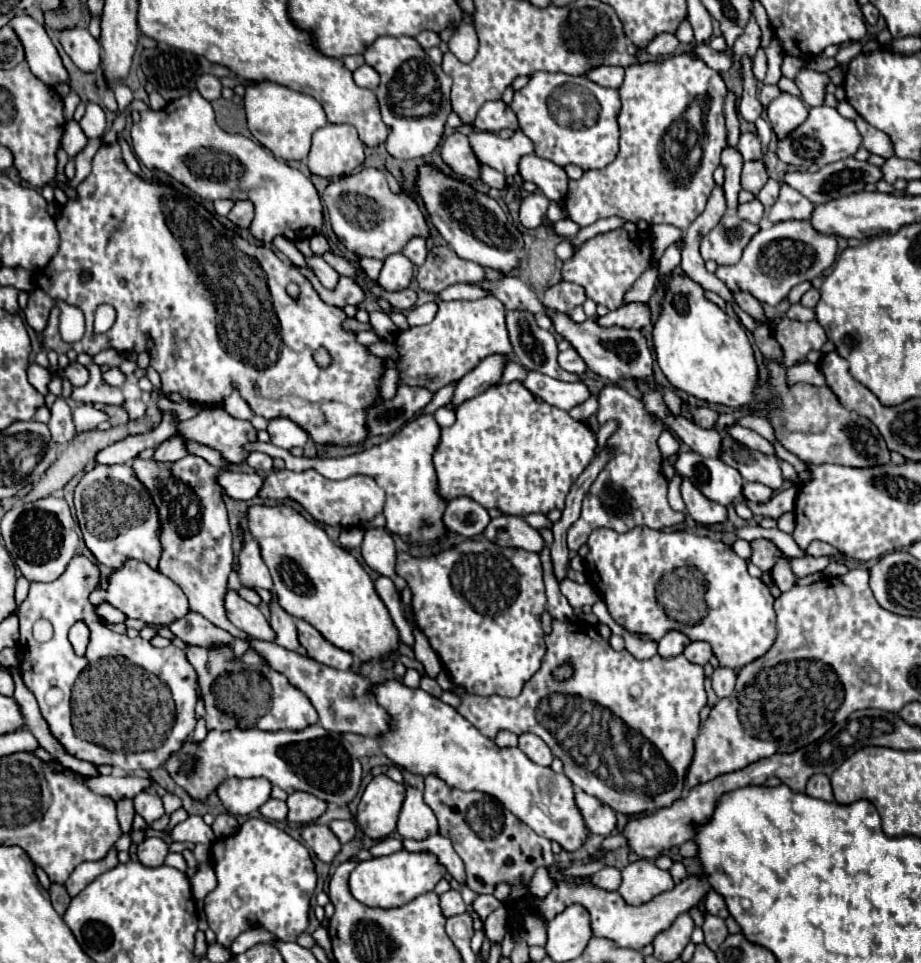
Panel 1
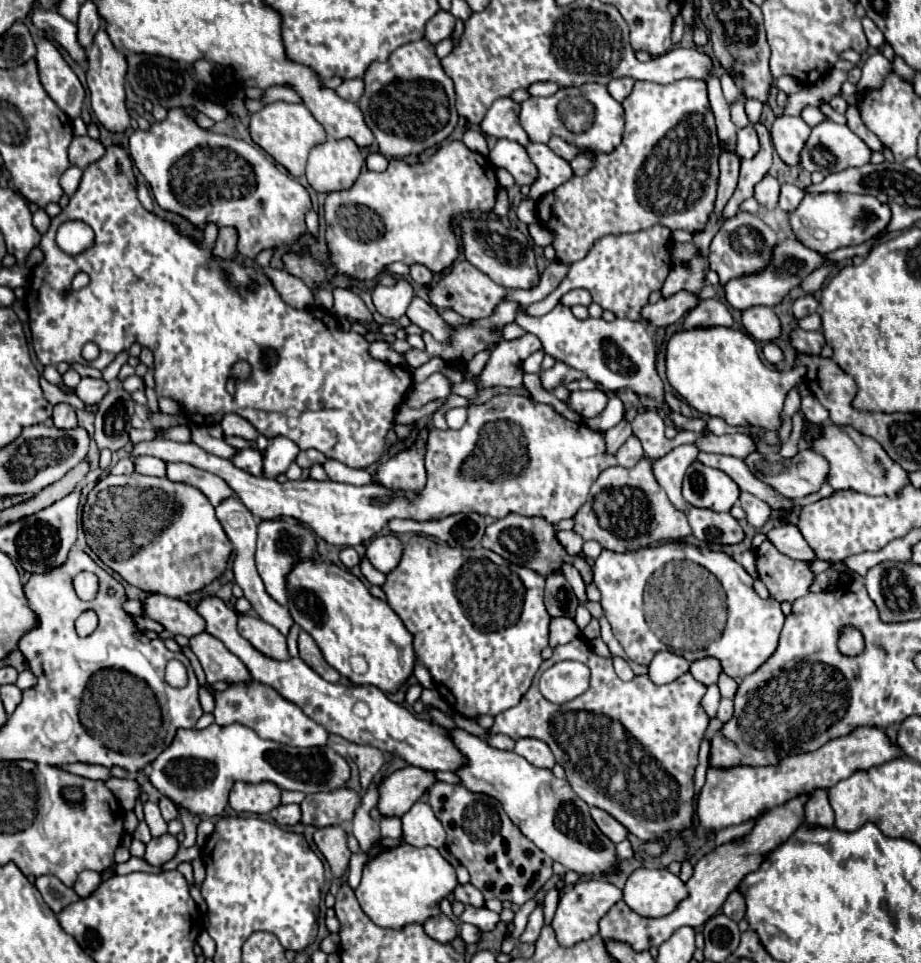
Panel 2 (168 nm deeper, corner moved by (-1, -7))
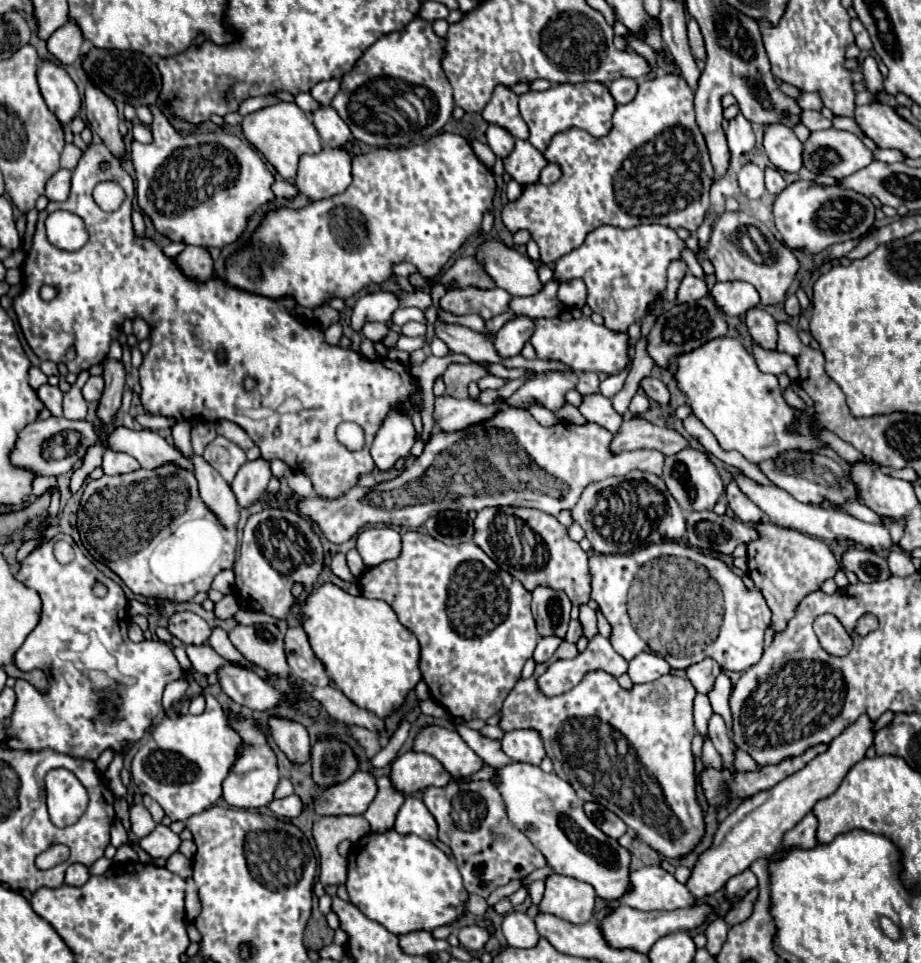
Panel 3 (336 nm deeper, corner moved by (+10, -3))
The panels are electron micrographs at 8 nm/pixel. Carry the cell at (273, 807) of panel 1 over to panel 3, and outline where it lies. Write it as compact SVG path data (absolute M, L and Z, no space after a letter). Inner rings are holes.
M290 795L290 797L284 797L284 799L274 799L268 809L276 815L276 817L282 817L282 819L294 819L302 813L304 805L302 801L298 799L298 795Z

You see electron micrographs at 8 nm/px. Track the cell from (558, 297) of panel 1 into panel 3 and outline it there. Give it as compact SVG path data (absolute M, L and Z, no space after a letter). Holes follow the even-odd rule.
M572 279L558 287L558 299L568 307L584 307L586 303L586 285L582 279Z

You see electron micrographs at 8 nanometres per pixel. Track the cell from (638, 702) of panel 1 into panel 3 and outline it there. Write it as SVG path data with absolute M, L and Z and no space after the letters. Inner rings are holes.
M562 641L550 661L538 663L530 679L520 679L504 699L498 727L504 733L514 729L538 731L544 741L546 755L554 763L556 775L568 781L582 801L600 803L616 813L630 829L636 831L640 841L648 843L660 855L668 859L686 855L704 835L702 809L696 801L694 757L690 751L690 743L696 735L692 721L692 699L696 695L696 689L680 673L668 673L652 683L622 689L610 673L596 669L588 671L580 685L576 685L562 697L542 697L540 691L536 691L536 675L542 675L550 663L558 659L572 659L576 655L576 645Z

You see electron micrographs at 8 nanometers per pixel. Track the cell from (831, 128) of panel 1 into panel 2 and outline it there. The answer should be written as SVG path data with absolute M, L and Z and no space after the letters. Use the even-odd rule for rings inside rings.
M831 119L819 123L817 127L813 127L811 137L805 143L805 149L801 151L801 167L807 171L821 171L823 175L831 175L849 167L861 167L867 165L871 159L871 149L863 143L863 139L859 139L847 125L837 125Z

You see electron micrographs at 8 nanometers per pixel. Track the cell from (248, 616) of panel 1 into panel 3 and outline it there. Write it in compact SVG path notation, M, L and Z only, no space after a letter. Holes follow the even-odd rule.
M236 625L230 631L230 641L248 661L268 673L278 677L290 675L284 655L284 635L276 625Z

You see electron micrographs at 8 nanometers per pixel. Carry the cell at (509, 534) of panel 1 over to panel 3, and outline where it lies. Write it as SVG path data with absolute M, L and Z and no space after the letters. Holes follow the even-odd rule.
M486 507L474 519L474 543L498 563L500 569L514 575L528 591L536 587L562 589L574 605L588 603L590 599L590 575L588 575L588 555L572 541L566 527L556 521L556 517L518 507Z

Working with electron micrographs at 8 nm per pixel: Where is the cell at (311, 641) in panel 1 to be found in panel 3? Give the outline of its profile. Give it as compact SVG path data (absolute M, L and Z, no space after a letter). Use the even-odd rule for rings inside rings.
M290 627L286 631L284 645L286 645L286 657L288 657L290 671L296 677L308 681L314 687L326 687L330 683L326 669L320 663L320 659L316 659L314 651L310 649L308 637L302 627Z

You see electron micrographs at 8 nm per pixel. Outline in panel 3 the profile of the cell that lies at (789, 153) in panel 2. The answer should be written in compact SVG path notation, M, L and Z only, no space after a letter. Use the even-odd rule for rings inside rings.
M784 123L764 127L764 149L768 159L782 171L796 173L802 167L802 143Z

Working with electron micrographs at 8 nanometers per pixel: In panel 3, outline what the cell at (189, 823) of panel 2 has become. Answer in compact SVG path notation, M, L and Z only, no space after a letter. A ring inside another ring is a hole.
M176 851L176 853L168 859L166 869L170 869L170 871L176 873L176 875L180 875L182 879L186 879L186 877L192 876L193 863L188 857L184 857L180 851Z

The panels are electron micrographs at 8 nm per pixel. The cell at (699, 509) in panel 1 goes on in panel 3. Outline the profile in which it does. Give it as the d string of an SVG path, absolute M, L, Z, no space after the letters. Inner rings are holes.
M692 511L686 515L686 535L692 547L714 549L730 555L738 543L750 543L758 539L758 531L742 523L740 519L730 519L728 515L716 515L714 511Z

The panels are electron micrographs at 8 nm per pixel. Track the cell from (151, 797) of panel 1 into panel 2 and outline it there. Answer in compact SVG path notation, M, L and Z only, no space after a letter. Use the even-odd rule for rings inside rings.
M147 801L147 803L143 805L143 809L145 809L145 823L147 823L149 829L151 829L151 835L153 835L153 837L165 835L165 833L167 833L167 823L165 823L165 819L161 817L159 807L157 807L155 803Z

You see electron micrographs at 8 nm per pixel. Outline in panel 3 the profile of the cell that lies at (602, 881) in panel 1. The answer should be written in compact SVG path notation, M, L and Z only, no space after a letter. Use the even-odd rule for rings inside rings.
M548 875L544 899L540 901L540 913L558 915L570 923L588 923L594 917L596 891L592 885L564 877L564 875Z

